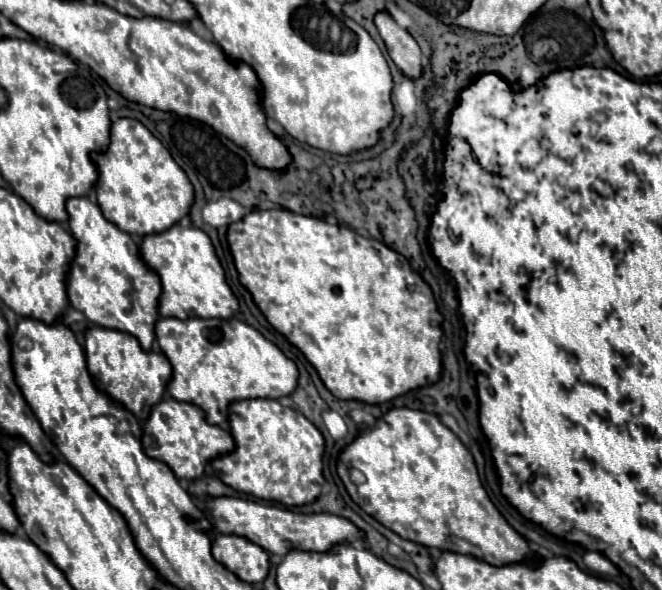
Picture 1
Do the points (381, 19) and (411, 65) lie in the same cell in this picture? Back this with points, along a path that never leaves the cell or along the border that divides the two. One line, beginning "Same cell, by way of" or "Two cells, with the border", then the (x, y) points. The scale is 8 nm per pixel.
Same cell, by way of (407, 55)

